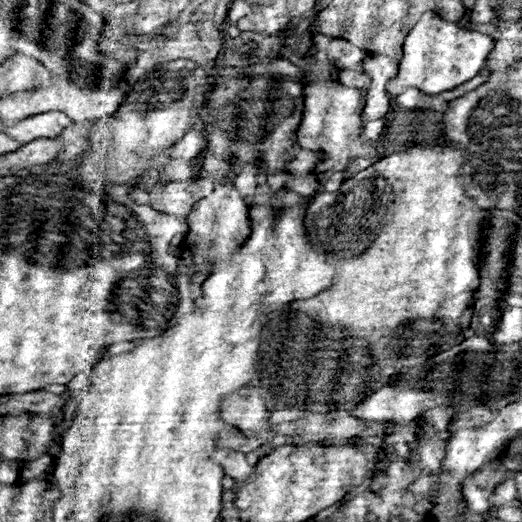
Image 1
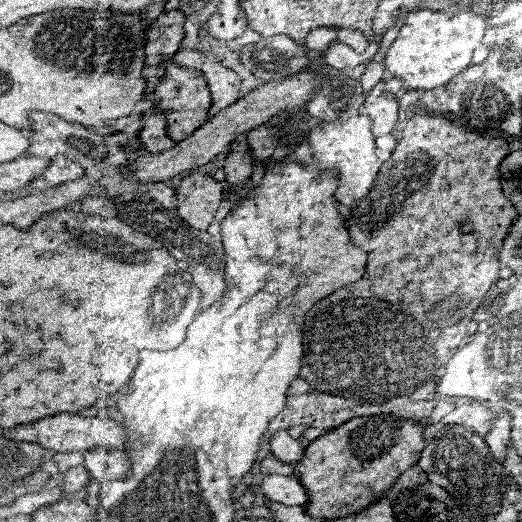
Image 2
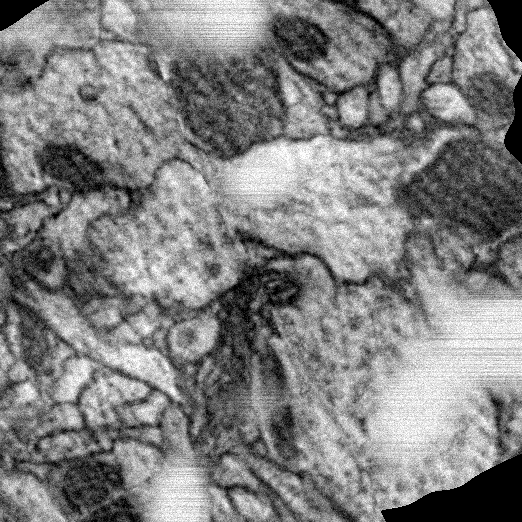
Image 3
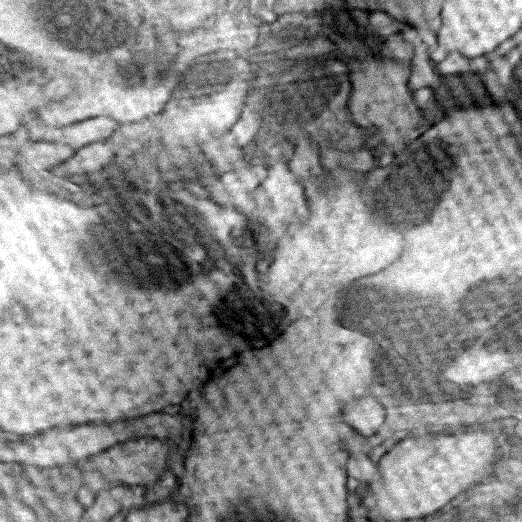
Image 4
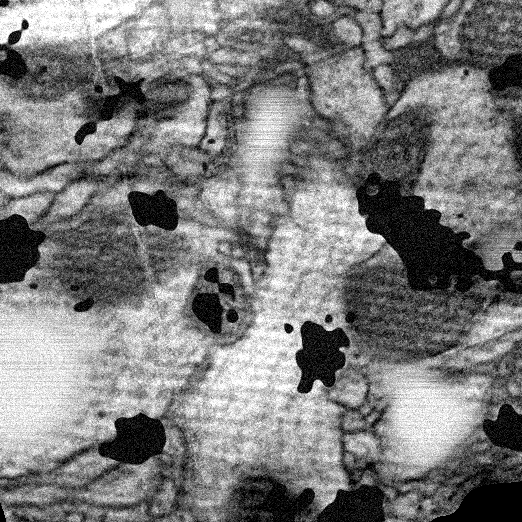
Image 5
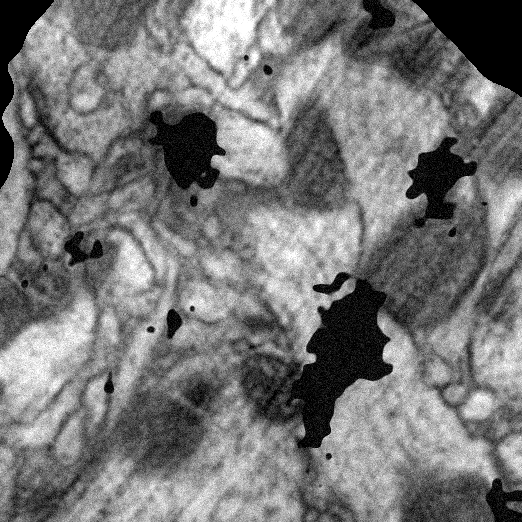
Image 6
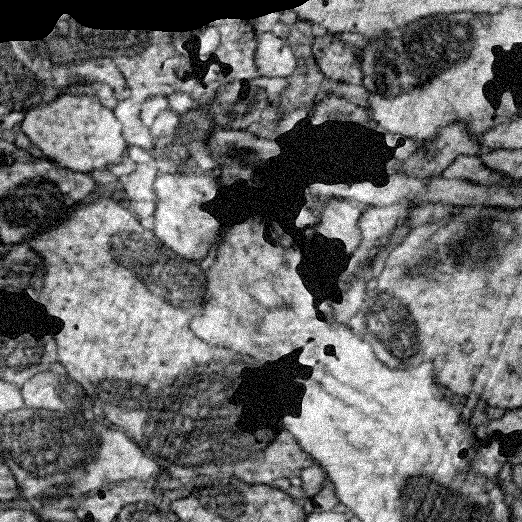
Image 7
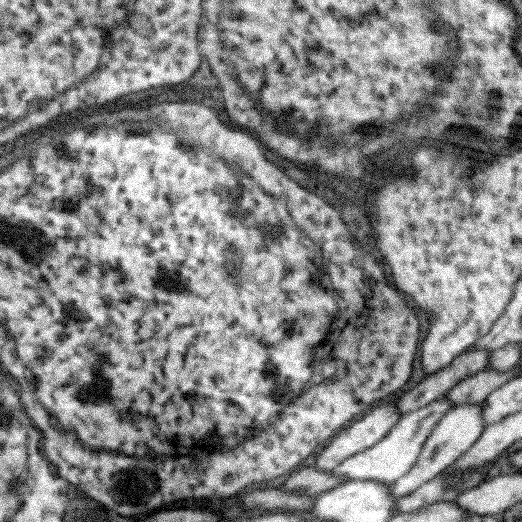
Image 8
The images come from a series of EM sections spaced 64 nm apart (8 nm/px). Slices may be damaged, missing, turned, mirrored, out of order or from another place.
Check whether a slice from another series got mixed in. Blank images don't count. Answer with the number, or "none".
8

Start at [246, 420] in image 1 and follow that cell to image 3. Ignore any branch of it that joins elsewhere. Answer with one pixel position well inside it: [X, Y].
[351, 106]

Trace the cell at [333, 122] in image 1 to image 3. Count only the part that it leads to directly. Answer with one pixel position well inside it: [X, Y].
[70, 227]

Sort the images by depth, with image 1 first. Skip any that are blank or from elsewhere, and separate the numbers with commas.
1, 4, 5, 6, 7, 2, 3

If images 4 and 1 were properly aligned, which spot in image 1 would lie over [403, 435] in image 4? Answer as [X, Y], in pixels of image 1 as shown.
[283, 440]

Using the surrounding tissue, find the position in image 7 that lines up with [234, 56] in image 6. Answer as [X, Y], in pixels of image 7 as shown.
[106, 158]

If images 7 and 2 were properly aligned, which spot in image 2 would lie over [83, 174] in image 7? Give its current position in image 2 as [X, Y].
[434, 91]

